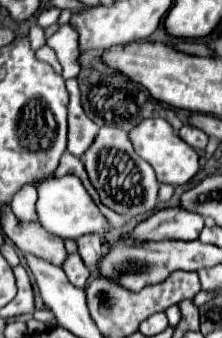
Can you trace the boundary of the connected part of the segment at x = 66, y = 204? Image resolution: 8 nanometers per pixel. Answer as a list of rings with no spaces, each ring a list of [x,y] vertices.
[[[65,175],[61,179],[55,179],[55,177],[43,179],[37,185],[37,193],[39,193],[39,199],[37,199],[39,223],[53,235],[59,235],[63,239],[79,239],[81,235],[93,235],[93,233],[105,237],[111,231],[109,221],[93,203],[91,195],[75,175]]]

